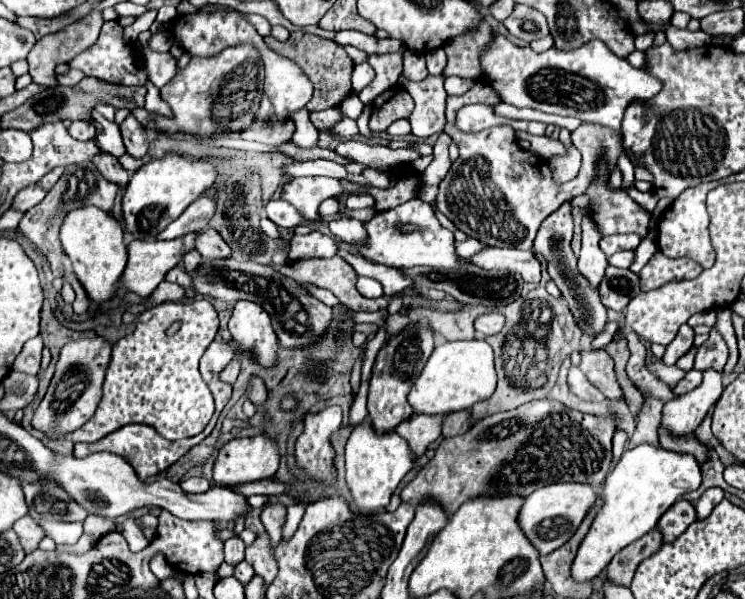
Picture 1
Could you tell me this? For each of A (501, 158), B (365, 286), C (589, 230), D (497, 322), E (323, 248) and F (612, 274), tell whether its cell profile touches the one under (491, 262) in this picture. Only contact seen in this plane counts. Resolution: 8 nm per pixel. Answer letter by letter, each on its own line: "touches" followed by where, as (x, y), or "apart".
A: touches (510, 247)
B: apart
C: apart
D: apart
E: apart
F: apart

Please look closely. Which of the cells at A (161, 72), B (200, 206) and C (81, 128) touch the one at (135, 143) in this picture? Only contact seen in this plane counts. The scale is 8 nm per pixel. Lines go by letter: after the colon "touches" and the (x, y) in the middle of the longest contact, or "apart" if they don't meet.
A: apart
B: apart
C: apart

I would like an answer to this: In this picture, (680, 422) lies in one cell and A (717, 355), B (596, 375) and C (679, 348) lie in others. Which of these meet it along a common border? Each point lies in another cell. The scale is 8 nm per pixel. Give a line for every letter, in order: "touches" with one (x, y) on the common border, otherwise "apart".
A: touches (712, 369)
B: apart
C: apart

